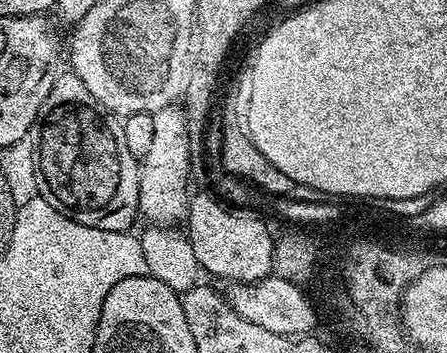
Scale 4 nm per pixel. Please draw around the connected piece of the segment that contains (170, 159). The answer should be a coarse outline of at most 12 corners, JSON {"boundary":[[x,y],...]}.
{"boundary":[[178,104],[151,114],[141,159],[139,213],[175,227],[186,218],[193,172]]}

